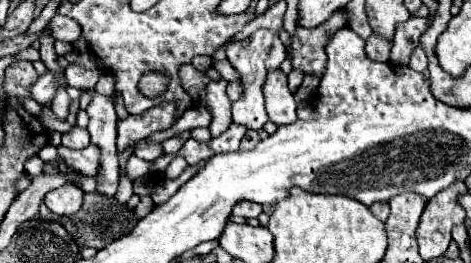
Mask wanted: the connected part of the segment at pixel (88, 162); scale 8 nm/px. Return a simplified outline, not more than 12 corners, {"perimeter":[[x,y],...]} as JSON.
{"perimeter":[[59,146],[59,160],[81,176],[97,172],[97,146]]}

